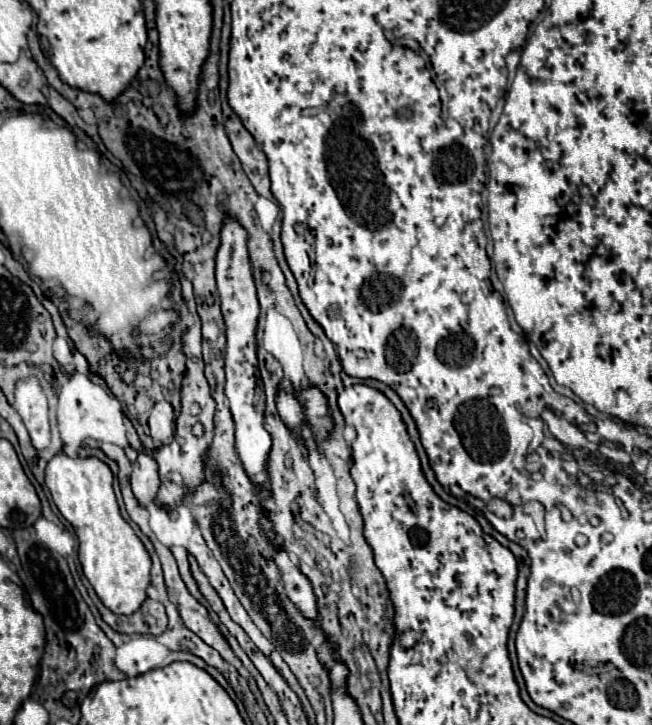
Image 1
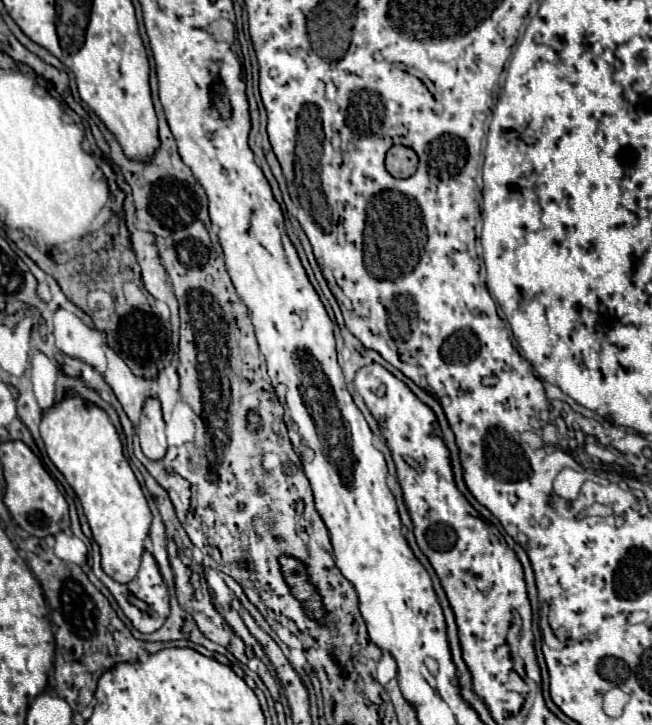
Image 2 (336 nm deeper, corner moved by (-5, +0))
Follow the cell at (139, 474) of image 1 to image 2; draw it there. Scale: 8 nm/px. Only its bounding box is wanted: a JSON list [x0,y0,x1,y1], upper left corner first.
[137,398,167,460]

